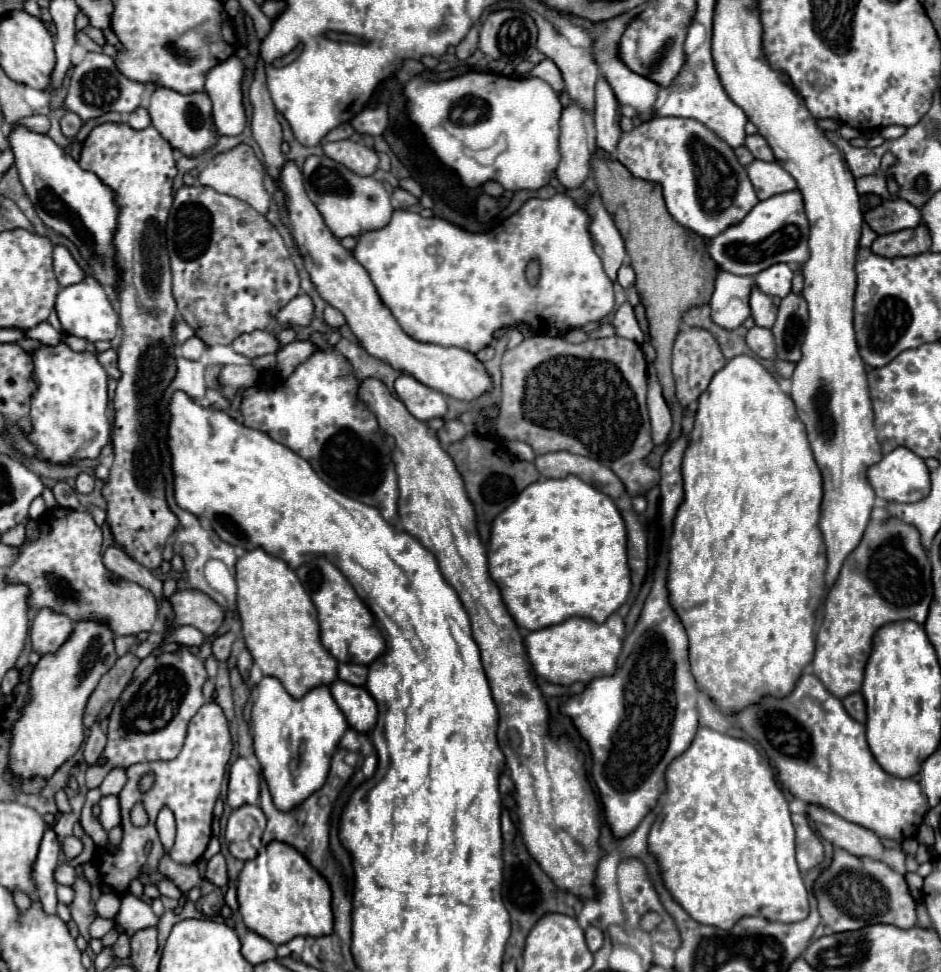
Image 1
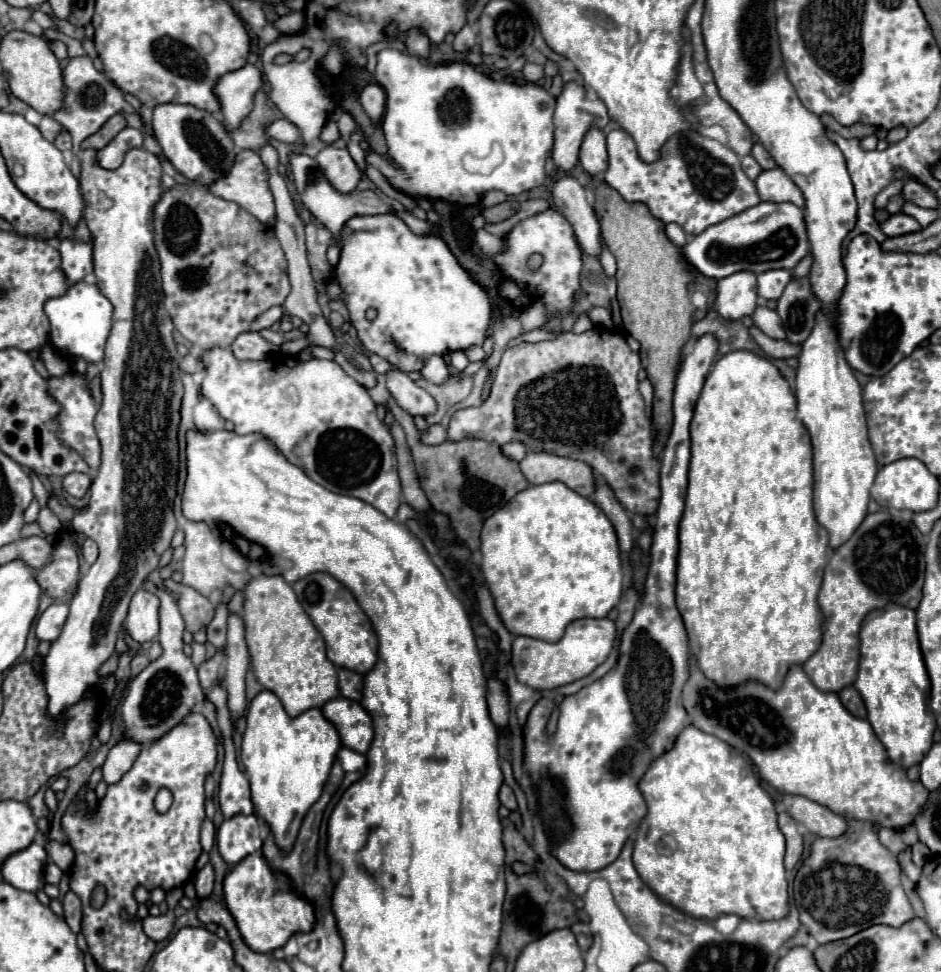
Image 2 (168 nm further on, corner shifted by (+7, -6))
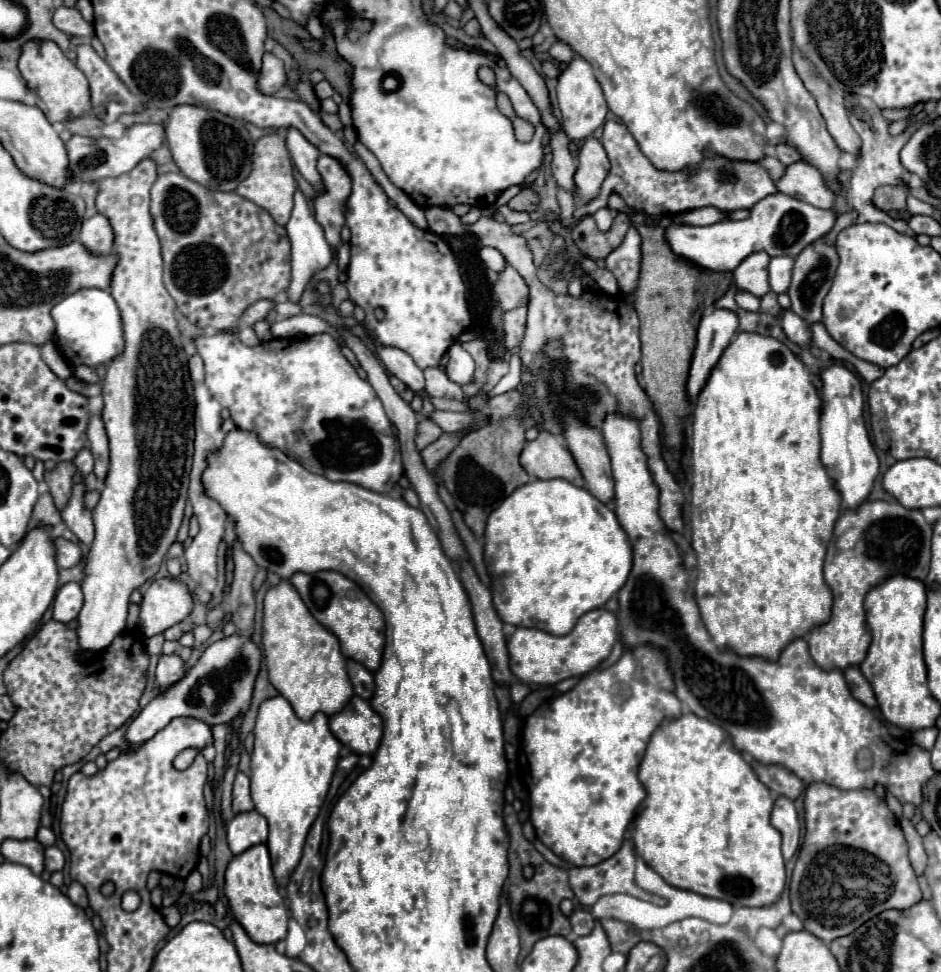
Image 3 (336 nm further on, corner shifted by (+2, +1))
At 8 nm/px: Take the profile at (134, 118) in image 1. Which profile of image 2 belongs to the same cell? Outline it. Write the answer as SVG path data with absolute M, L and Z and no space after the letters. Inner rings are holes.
M127 126L105 148L101 148L95 158L97 158L97 164L101 168L115 170L115 168L119 168L123 164L123 158L131 148L141 148L141 146L143 146L141 130L135 130L135 128Z

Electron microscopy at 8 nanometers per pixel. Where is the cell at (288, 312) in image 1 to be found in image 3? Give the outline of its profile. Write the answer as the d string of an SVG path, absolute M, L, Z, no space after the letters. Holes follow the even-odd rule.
M256 301L256 305L248 307L244 311L244 317L240 319L240 325L254 325L256 321L262 321L266 319L266 315L274 309L274 301Z

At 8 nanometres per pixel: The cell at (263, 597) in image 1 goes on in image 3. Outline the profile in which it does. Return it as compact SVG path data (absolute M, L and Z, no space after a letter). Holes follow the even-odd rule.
M280 581L266 591L262 651L270 683L290 701L294 713L304 721L312 719L318 711L330 717L340 705L346 705L348 697L354 695L346 675L346 659L340 653L336 635L312 617L290 581Z

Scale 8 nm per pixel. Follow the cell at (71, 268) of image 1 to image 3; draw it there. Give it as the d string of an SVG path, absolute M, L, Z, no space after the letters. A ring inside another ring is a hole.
M94 215L82 223L78 233L78 241L92 253L92 255L108 255L112 253L112 229L104 215Z

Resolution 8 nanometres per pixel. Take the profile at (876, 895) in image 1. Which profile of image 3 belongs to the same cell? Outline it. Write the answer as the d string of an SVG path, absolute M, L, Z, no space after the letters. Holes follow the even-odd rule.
M812 783L804 793L804 809L806 835L790 881L790 901L792 911L804 921L806 931L820 937L824 943L830 943L836 937L850 935L856 927L882 911L904 911L922 901L916 873L908 861L904 833L896 817L888 811L886 803L878 801L874 791L840 791L832 785Z

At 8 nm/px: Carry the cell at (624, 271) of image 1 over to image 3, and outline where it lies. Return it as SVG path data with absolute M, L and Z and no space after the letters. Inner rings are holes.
M598 209L594 213L594 221L596 221L596 225L598 225L600 231L608 231L610 225L612 225L612 221L614 221L614 213L608 211L608 209Z

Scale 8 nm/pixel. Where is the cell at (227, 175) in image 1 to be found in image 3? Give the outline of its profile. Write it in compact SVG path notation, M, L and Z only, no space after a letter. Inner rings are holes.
M264 135L254 145L252 171L250 175L236 187L236 193L244 199L264 207L278 225L286 225L292 213L292 197L296 191L296 181L292 175L292 163L286 149L286 143L278 135Z

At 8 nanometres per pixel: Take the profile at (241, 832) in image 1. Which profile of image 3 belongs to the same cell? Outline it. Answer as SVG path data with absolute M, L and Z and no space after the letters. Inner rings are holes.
M258 811L238 813L226 827L226 839L228 839L230 851L234 855L240 855L242 851L246 851L252 845L266 843L268 823Z

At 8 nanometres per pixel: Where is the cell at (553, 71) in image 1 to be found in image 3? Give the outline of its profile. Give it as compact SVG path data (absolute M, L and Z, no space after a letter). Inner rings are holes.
M558 41L558 43L554 43L552 47L550 47L550 57L554 59L554 61L564 61L564 63L568 63L570 59L572 59L572 49L568 47L568 45L564 45L562 41Z

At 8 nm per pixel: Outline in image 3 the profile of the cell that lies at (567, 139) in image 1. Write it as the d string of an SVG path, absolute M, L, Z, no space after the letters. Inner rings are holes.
M582 57L570 61L568 69L562 71L558 77L556 91L558 91L558 107L562 111L562 131L568 135L570 141L582 141L590 137L598 127L604 125L608 107L606 107L604 93L598 81L594 79L592 65L588 61L584 61Z

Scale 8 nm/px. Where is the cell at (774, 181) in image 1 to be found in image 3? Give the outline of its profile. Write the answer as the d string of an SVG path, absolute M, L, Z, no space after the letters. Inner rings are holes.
M792 163L786 167L784 175L776 181L776 189L784 195L806 201L818 209L832 209L836 205L836 195L824 185L818 169L808 163Z

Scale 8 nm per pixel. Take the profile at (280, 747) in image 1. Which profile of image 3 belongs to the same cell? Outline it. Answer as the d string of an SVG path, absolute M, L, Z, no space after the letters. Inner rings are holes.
M282 695L262 701L254 727L250 789L256 811L268 821L270 835L266 845L270 851L274 875L282 883L288 883L292 869L302 857L308 829L314 823L328 793L340 747L342 745L330 731L328 717L324 713L316 713L310 721L302 721L296 717L292 705Z

